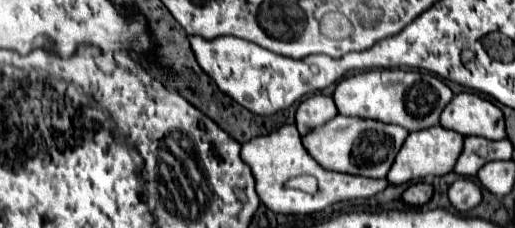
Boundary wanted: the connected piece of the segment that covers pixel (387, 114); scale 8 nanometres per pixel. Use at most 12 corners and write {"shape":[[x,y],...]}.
{"shape":[[373,69],[343,79],[341,115],[439,123],[451,89],[431,71]]}

